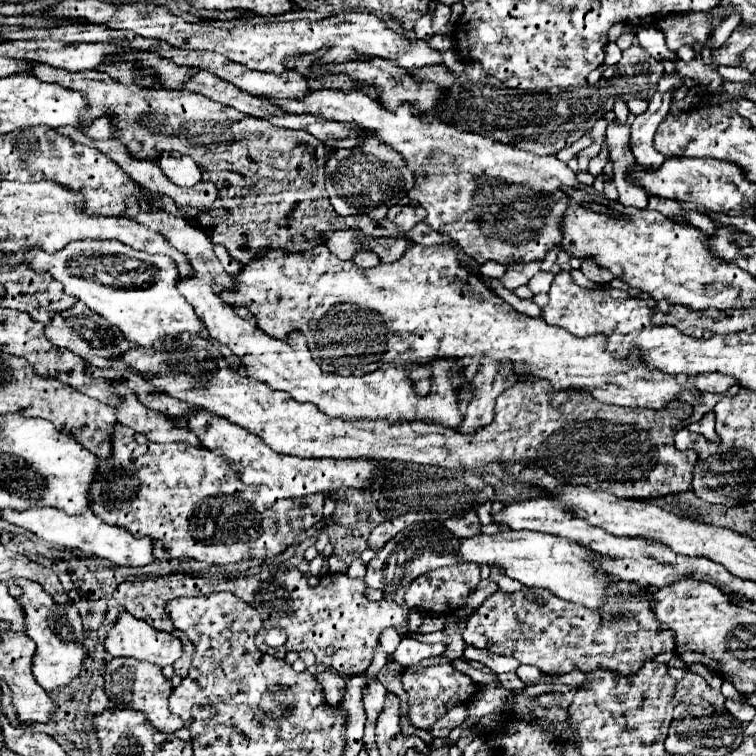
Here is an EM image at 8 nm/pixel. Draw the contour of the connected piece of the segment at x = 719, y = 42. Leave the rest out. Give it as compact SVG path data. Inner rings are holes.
M741 14L727 16L727 18L715 28L713 38L711 38L711 48L713 48L713 50L719 50L719 48L725 44L725 40L731 36L731 32L739 26L739 22L741 22Z

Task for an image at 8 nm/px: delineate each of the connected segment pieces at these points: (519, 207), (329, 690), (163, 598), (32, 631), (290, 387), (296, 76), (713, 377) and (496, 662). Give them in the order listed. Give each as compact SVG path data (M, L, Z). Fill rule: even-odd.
M313 90L301 102L277 104L297 114L317 114L325 120L373 132L383 144L403 154L409 168L417 174L417 186L407 196L429 212L425 224L457 240L463 252L479 264L489 260L499 264L543 260L551 248L559 246L561 226L557 228L557 222L561 222L561 214L551 214L551 210L559 200L569 202L569 196L561 192L561 184L599 196L595 188L577 184L575 174L555 156L537 156L511 144L459 130L431 116L423 120L409 106L389 112L359 90Z
M321 672L317 674L317 680L323 686L325 700L329 702L329 706L339 706L345 694L345 678L337 672Z
M171 574L171 576L157 576L157 578L147 578L147 580L135 580L135 582L123 582L117 586L115 590L115 598L121 604L123 610L127 610L129 614L133 614L139 620L145 620L147 624L151 624L157 630L163 632L171 632L177 638L181 636L181 632L173 626L173 622L169 620L167 612L165 612L165 604L177 596L193 596L193 594L201 594L201 586L199 584L191 584L189 580L191 576L187 574Z
M17 578L17 586L21 588L21 596L17 598L21 610L25 612L25 634L37 644L33 656L33 676L43 690L55 690L67 686L83 666L83 626L81 616L75 606L59 608L53 598L43 592L41 584L31 582L27 578Z
M129 198L125 206L127 206L123 212L125 218L141 222L153 232L159 232L171 242L173 248L177 248L181 254L187 256L193 270L189 276L179 276L179 290L187 298L187 302L195 308L197 316L205 322L209 336L225 344L227 348L231 348L235 356L239 358L239 362L245 364L247 376L269 384L273 390L289 392L297 402L311 402L329 416L339 416L349 420L391 420L391 422L433 420L449 428L457 428L461 424L463 414L457 404L459 392L453 390L451 376L463 368L463 360L443 358L443 360L431 362L433 364L431 394L425 398L419 398L413 392L413 382L409 382L407 372L413 370L413 364L385 364L377 372L371 372L365 376L325 374L319 368L319 364L311 358L303 334L289 334L285 342L277 338L269 338L257 324L251 324L249 320L237 316L233 306L219 296L221 292L235 288L233 278L223 270L221 262L213 254L213 246L209 238L199 228L193 228L193 224L189 224L185 218L173 216L165 210L145 214L139 202L133 198ZM213 284L219 284L219 286L213 286Z
M159 48L155 50L157 54L163 54L163 56L169 56L173 54L173 62L179 64L179 66L191 66L191 68L197 68L197 70L207 70L235 86L239 86L241 90L253 94L253 96L267 96L267 98L287 98L287 100L301 100L303 96L307 96L311 92L309 84L307 84L307 78L295 70L289 70L281 76L275 76L275 74L265 74L265 72L257 72L257 70L249 70L241 64L235 64L235 62L229 62L225 56L219 56L219 54L213 54L213 52L199 52L199 50L177 50L177 48L169 48L171 52Z
M697 374L693 380L693 388L699 392L723 394L733 386L733 378L725 378L725 374Z
M465 648L465 656L467 656L467 660L474 660L483 663L496 674L516 671L520 666L519 661L513 657L493 654L487 652L487 650L481 650L478 648Z

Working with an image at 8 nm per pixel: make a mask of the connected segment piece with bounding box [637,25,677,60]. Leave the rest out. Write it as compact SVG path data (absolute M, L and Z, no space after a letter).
M653 25L640 26L637 32L638 43L655 58L677 60L677 52L669 50L665 44L664 34Z

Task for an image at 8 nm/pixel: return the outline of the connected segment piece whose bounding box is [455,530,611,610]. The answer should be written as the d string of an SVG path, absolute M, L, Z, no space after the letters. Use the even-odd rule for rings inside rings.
M501 530L493 536L477 534L473 538L463 538L459 542L455 556L461 562L473 562L479 566L497 566L509 578L519 580L523 586L545 588L563 600L583 604L593 610L601 608L605 584L611 580L609 574L605 574L597 566L597 562L589 560L591 556L589 550L577 546L575 542L569 542L567 538L553 538L547 534L537 534L527 530L523 532Z

